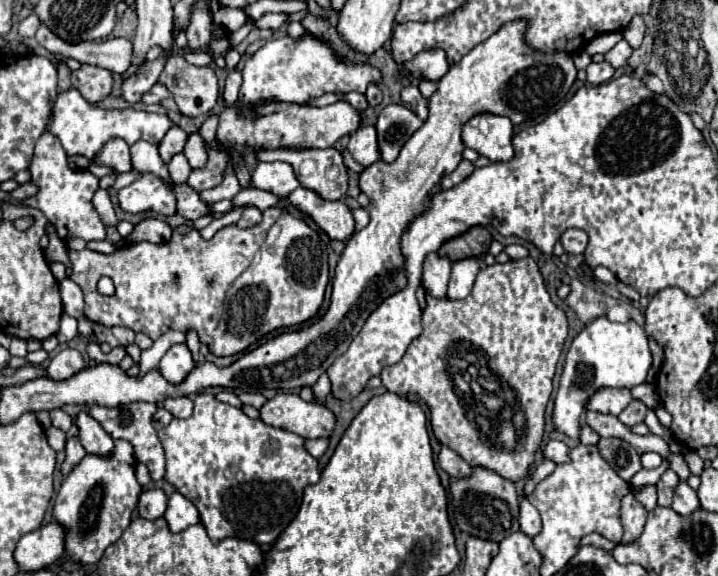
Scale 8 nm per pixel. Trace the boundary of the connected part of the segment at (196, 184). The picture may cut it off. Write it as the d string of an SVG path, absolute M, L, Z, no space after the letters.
M208 146L208 162L206 162L204 170L192 170L186 184L190 188L194 188L196 192L202 192L206 188L212 188L212 186L220 184L228 160L230 160L230 154L228 152L214 150L214 148Z

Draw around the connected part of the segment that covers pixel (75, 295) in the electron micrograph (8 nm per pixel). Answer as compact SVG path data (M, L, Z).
M64 278L60 282L60 294L62 294L64 312L68 316L74 316L74 318L84 316L84 296L82 296L82 290L76 282L72 282L70 278Z

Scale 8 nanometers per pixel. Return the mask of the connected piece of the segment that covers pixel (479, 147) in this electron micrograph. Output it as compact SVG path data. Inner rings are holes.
M478 114L466 124L462 142L466 148L486 156L490 162L508 162L514 158L512 134L514 126L506 116Z

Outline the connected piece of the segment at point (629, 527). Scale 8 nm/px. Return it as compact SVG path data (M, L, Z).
M626 494L622 498L622 512L620 512L620 520L624 526L624 536L622 536L622 544L630 544L636 538L640 538L644 524L646 524L646 508L636 500L634 494Z

